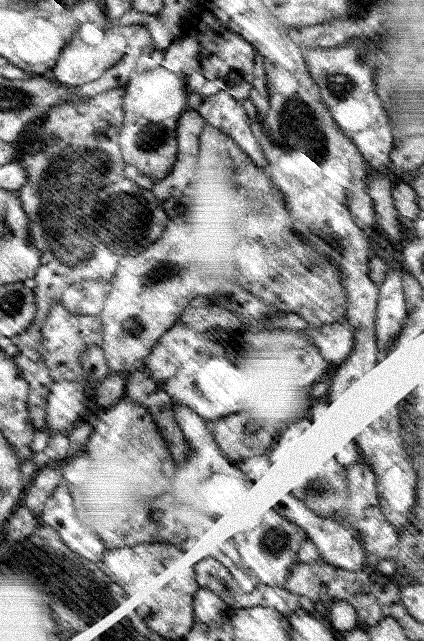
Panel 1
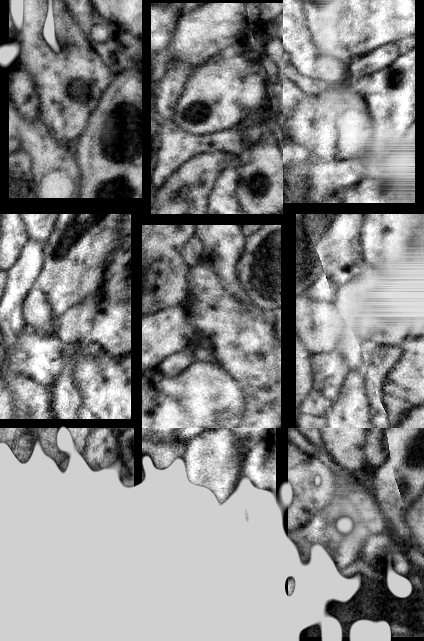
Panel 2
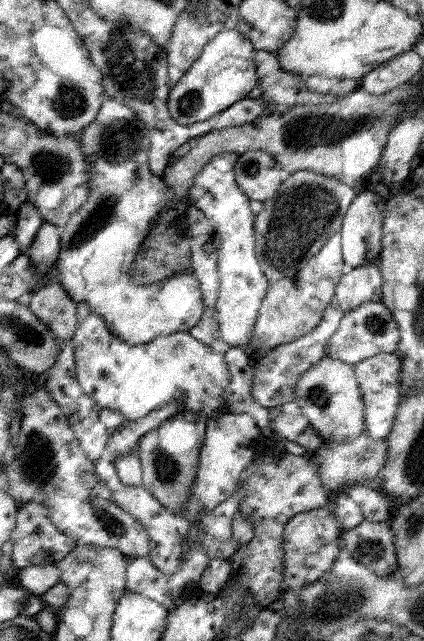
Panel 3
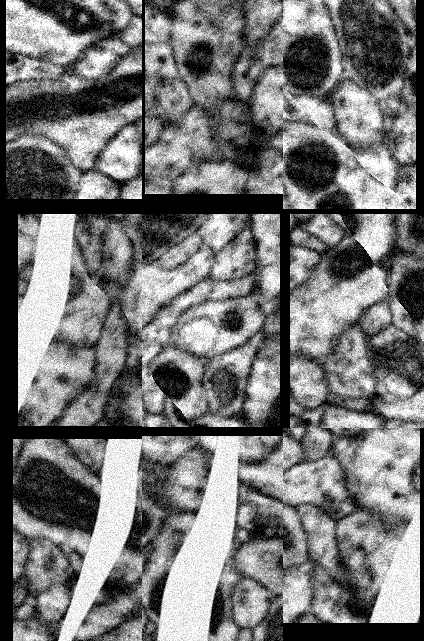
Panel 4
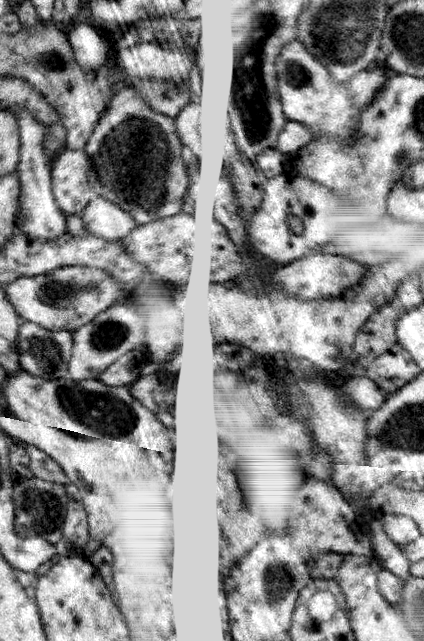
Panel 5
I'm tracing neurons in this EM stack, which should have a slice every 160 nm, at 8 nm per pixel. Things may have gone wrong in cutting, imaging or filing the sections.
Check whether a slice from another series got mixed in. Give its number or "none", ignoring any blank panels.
none

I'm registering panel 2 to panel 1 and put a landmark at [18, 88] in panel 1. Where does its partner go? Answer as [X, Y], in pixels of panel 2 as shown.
[372, 77]

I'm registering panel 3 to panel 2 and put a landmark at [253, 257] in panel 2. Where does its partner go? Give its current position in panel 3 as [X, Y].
[266, 232]

